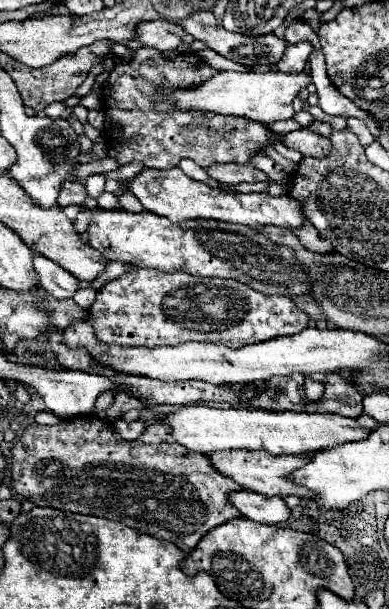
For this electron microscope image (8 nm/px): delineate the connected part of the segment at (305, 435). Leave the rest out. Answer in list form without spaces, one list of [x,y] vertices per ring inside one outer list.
[[[201,404],[181,406],[179,410],[165,414],[161,422],[171,428],[175,442],[201,454],[215,452],[215,450],[229,450],[229,448],[263,450],[273,456],[309,454],[321,450],[323,446],[365,438],[369,432],[369,430],[355,428],[351,418],[339,414],[267,412],[267,410],[247,410],[247,408],[215,408],[215,406],[201,406]]]

